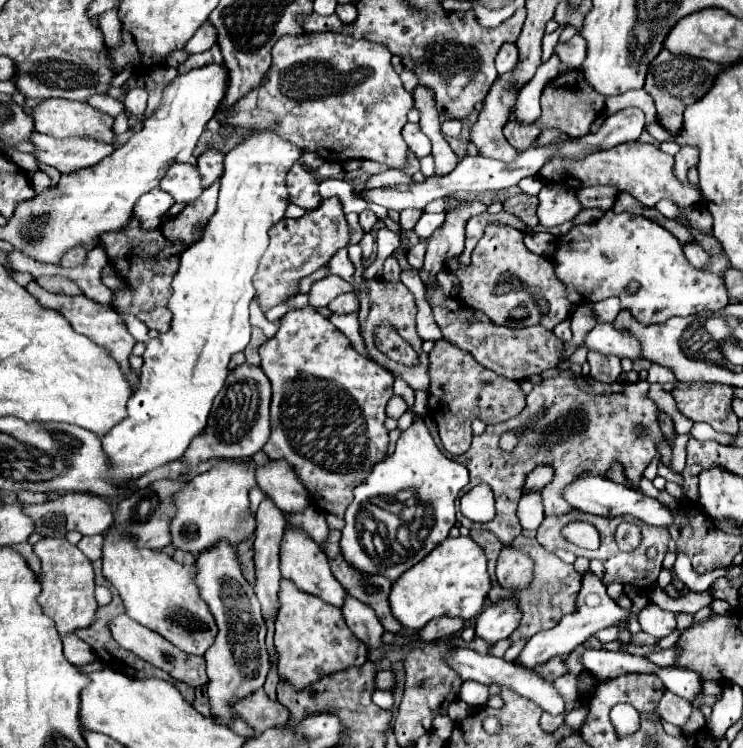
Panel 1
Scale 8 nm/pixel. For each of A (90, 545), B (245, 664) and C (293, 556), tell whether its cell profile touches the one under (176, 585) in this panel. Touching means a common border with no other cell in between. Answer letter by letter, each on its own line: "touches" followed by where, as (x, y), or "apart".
A: touches (101, 546)
B: touches (207, 607)
C: apart

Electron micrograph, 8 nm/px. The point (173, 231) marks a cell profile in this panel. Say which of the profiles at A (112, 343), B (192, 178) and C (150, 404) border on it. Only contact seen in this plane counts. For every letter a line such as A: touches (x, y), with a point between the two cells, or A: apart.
A: apart
B: touches (197, 198)
C: touches (210, 217)

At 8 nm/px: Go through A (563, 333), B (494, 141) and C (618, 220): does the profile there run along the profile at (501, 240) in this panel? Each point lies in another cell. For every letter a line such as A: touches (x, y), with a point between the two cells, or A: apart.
A: touches (559, 322)
B: apart
C: touches (565, 293)

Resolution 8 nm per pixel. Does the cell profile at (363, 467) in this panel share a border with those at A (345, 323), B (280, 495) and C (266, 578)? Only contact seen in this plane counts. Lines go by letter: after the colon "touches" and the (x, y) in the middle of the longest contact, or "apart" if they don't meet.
A: touches (346, 336)
B: touches (295, 475)
C: apart

